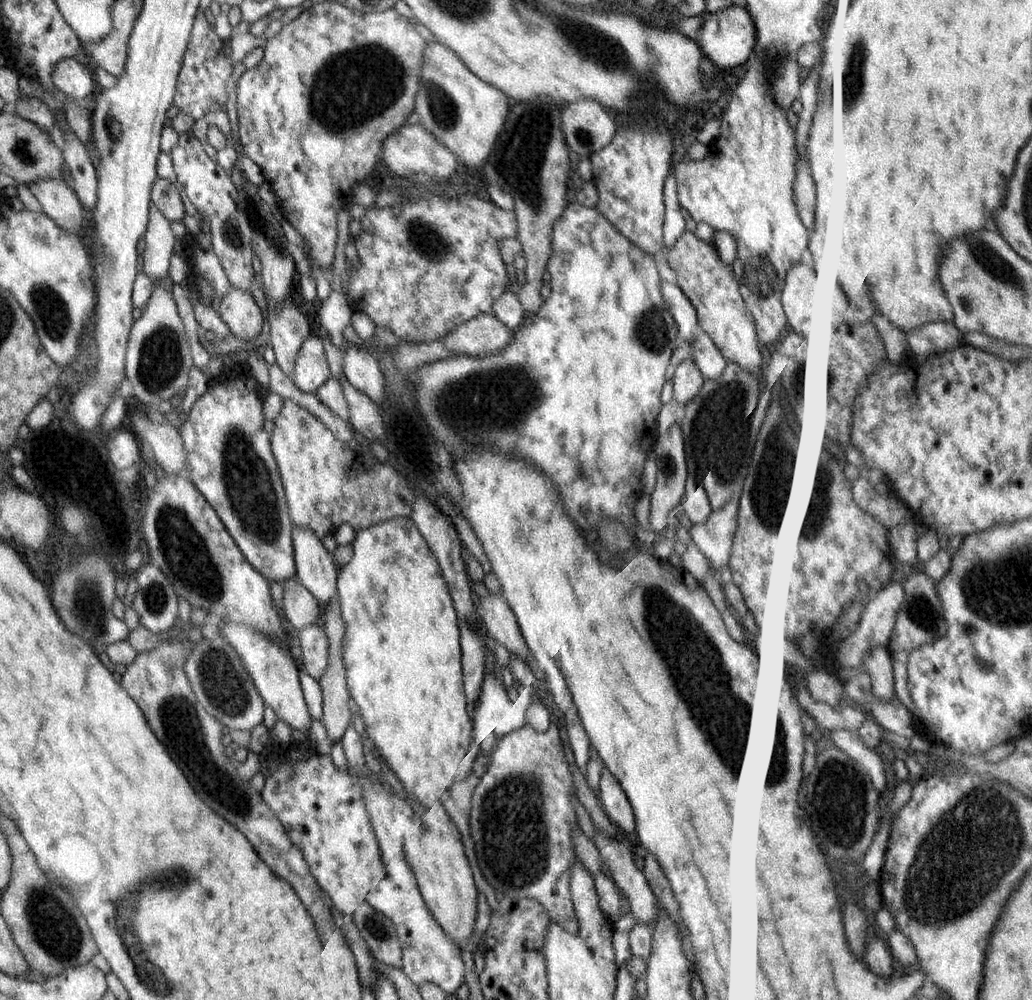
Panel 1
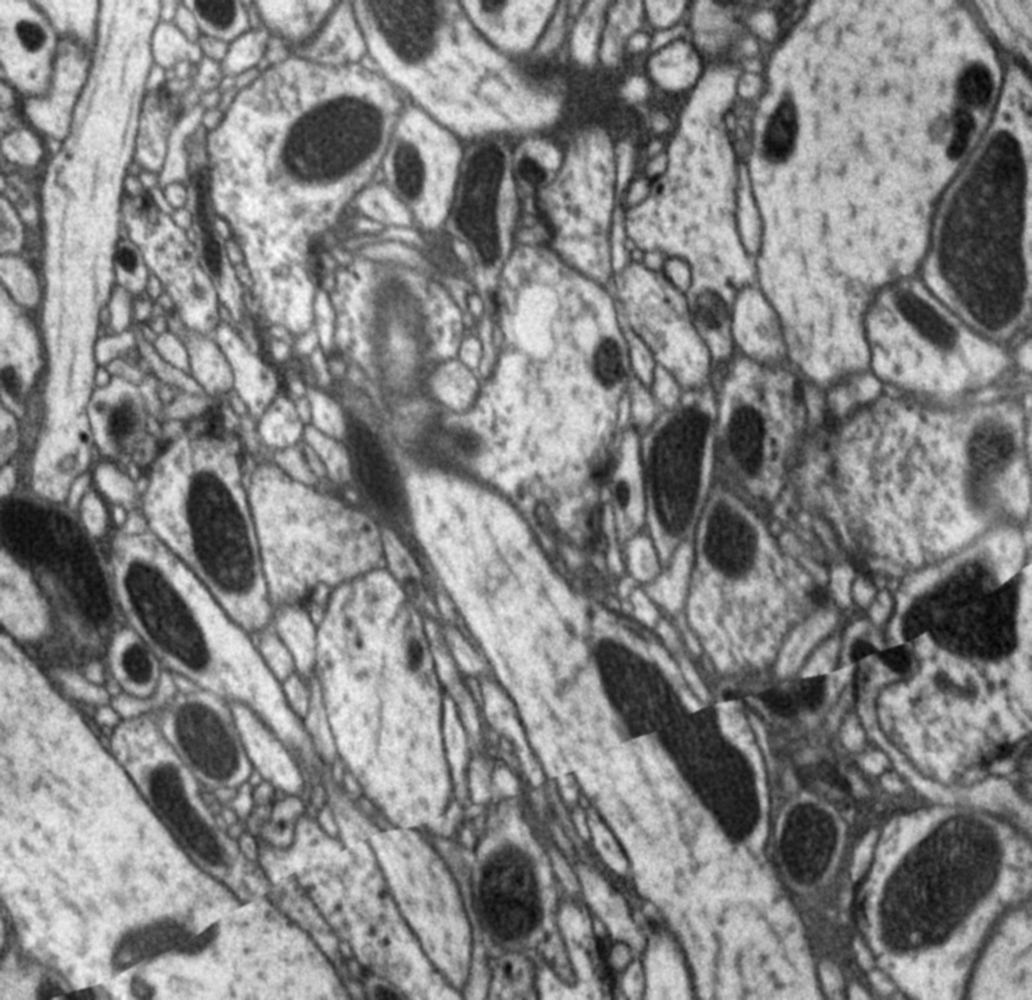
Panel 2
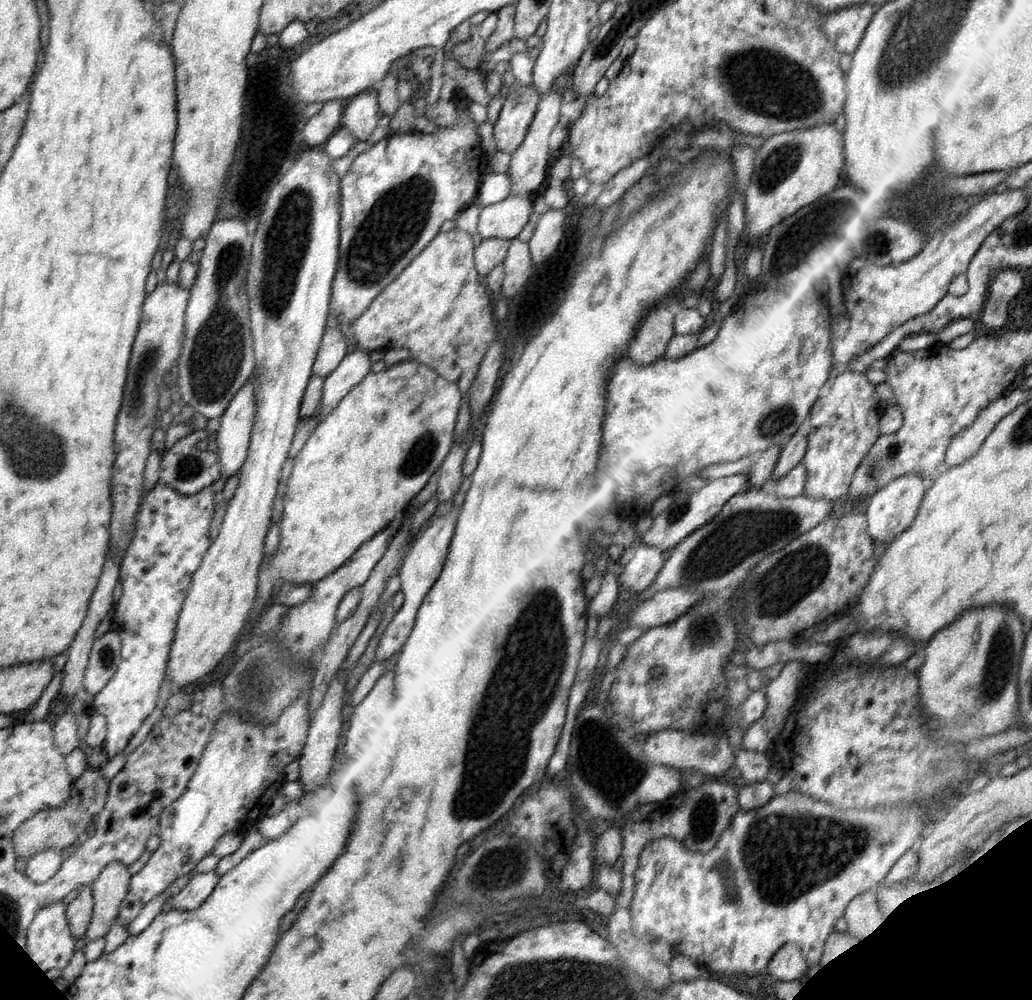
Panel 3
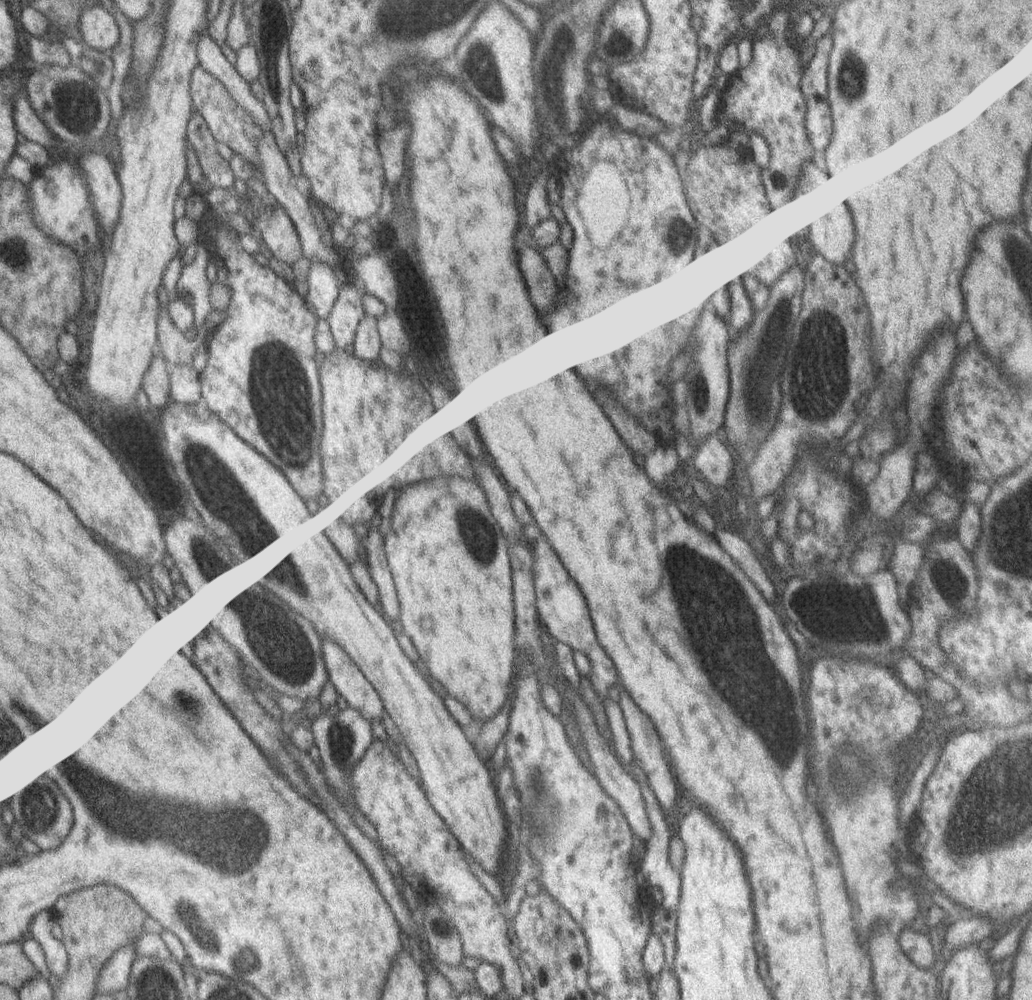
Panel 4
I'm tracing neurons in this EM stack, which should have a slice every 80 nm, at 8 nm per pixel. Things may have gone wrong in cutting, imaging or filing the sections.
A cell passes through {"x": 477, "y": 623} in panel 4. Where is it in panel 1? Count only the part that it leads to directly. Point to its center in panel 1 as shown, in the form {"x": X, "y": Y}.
{"x": 403, "y": 655}

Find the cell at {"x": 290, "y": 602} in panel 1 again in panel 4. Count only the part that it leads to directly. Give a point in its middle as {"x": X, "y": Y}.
{"x": 342, "y": 536}

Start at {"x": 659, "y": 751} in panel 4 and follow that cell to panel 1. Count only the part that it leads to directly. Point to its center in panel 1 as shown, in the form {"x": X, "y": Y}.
{"x": 612, "y": 795}

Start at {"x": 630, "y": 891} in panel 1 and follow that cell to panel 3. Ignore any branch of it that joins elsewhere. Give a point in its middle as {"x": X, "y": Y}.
{"x": 315, "y": 762}

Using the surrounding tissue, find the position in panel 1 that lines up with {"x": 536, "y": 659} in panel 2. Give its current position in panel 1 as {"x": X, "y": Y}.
{"x": 559, "y": 614}

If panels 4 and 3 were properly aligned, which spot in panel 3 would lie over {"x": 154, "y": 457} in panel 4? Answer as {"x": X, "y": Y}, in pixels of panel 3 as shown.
{"x": 269, "y": 166}

